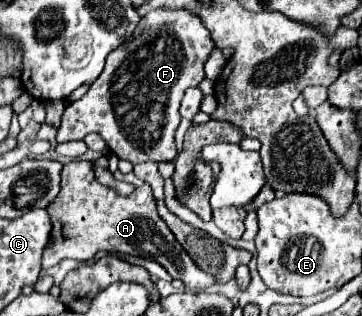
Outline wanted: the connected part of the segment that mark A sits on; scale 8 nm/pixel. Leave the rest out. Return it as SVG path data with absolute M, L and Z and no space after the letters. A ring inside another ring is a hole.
M73 160L73 162L63 166L63 170L61 170L61 192L57 194L57 198L45 210L49 212L53 228L51 228L51 242L47 244L47 248L43 252L43 268L51 268L57 262L61 262L63 258L75 258L79 262L85 262L85 260L91 260L99 250L105 250L105 252L133 254L133 256L155 260L173 278L183 280L183 284L189 286L189 288L205 288L205 286L211 286L215 282L215 278L211 278L209 274L205 274L203 270L199 270L191 262L189 254L177 242L177 238L167 228L167 224L159 218L157 206L155 206L155 198L151 194L151 186L147 186L147 184L135 188L135 192L131 196L119 196L113 188L101 186L95 180L93 164L91 162L87 162L87 160Z

